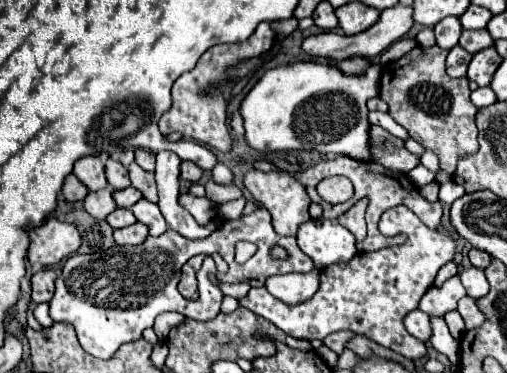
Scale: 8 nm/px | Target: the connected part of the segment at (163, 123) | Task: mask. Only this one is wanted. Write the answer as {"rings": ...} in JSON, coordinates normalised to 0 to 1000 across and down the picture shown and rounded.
{"rings":[[[513,62],[505,88],[493,105],[477,110],[477,115],[414,126],[394,153],[391,174],[375,196],[363,196],[363,201],[355,201],[347,212],[347,223],[339,233],[339,271],[343,271],[343,282],[339,282],[335,298],[327,298],[327,308],[316,314],[316,324],[312,324],[316,351],[323,362],[335,362],[335,357],[351,351],[367,373],[379,367],[379,373],[387,373],[394,383],[410,383],[414,394],[422,394],[434,410],[454,410],[458,405],[458,362],[454,362],[454,346],[446,335],[448,273],[438,260],[434,228],[454,217],[458,201],[450,196],[450,185],[465,180],[477,164],[501,158],[501,153],[533,137],[540,110],[544,110],[544,88],[536,83],[533,62]]]}

